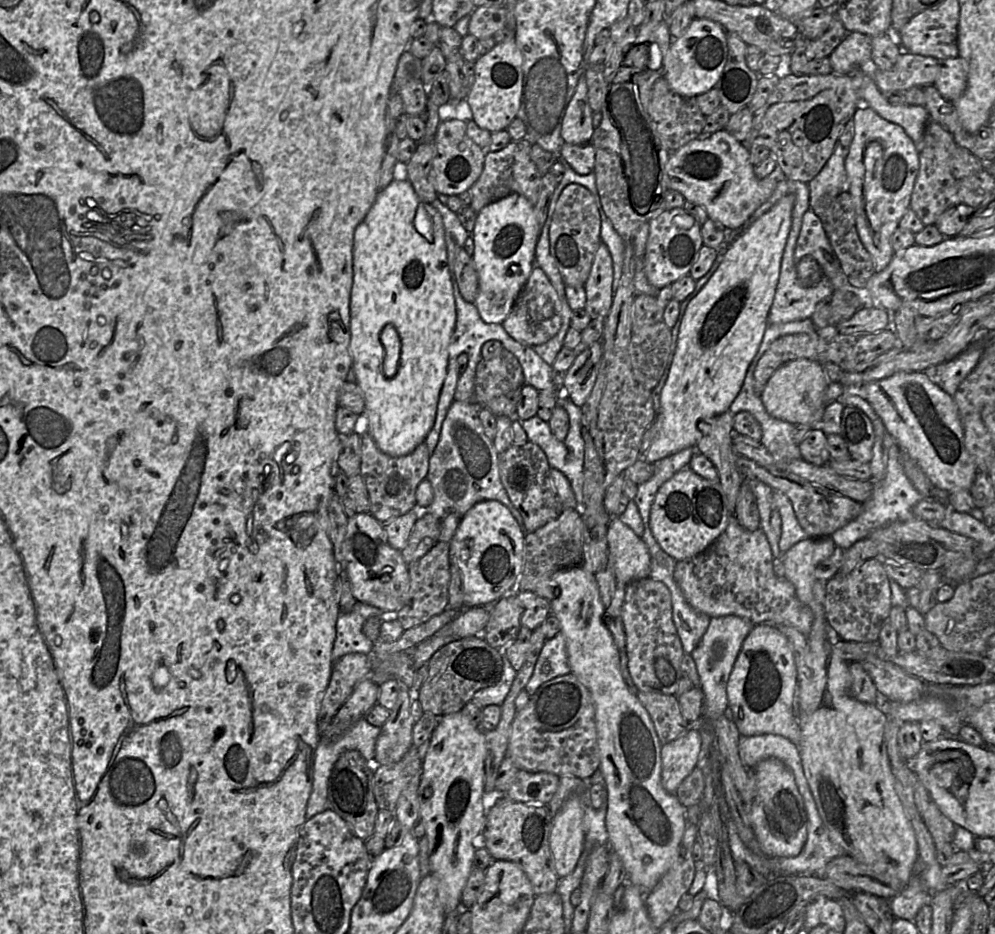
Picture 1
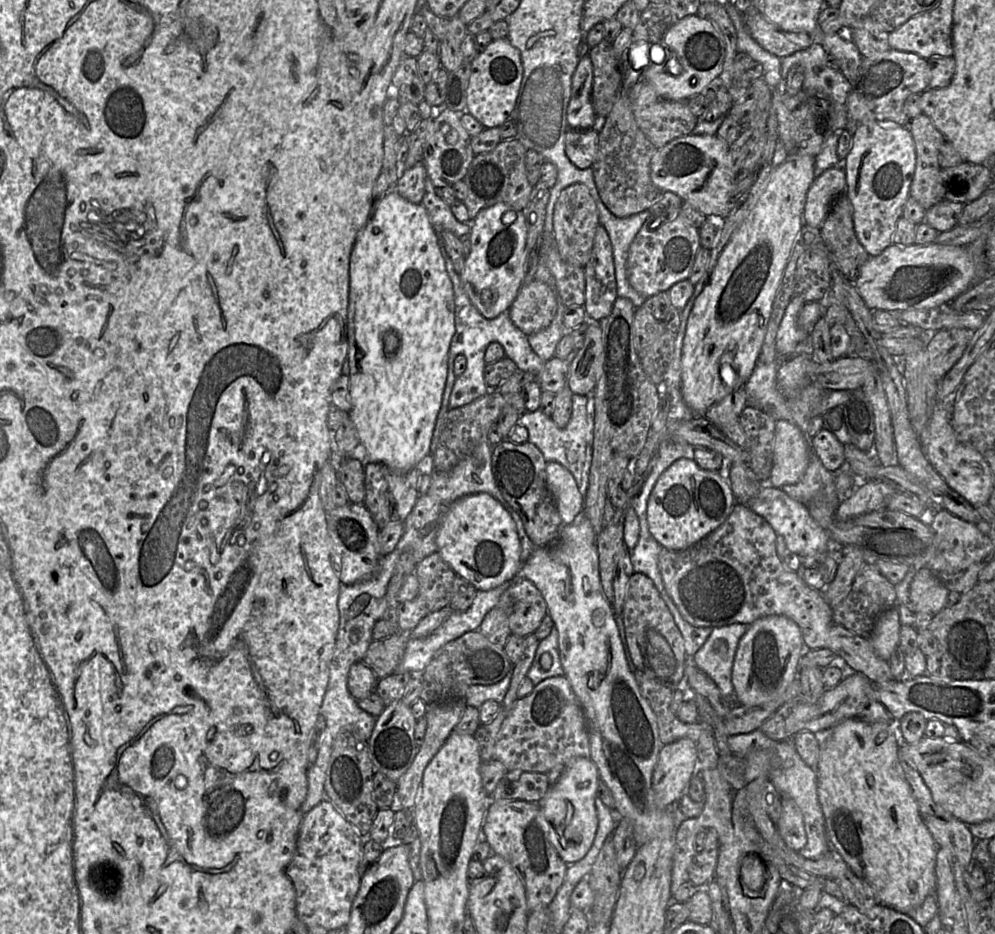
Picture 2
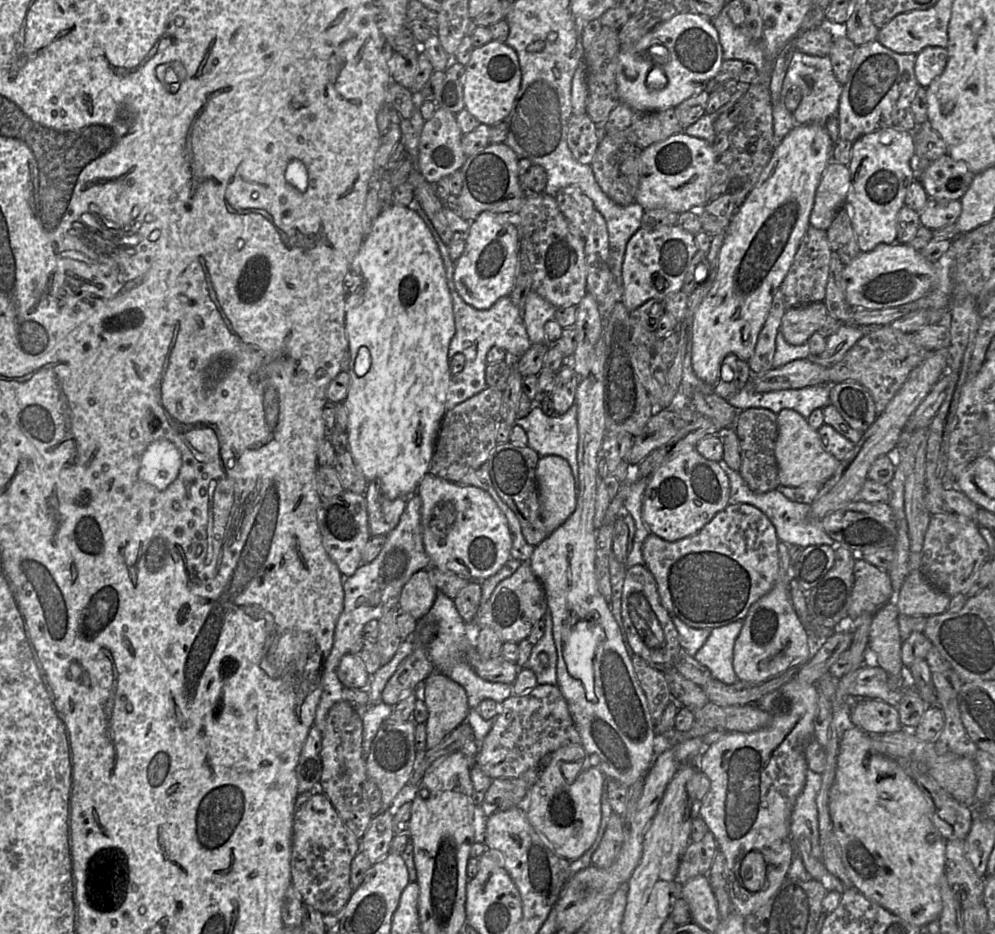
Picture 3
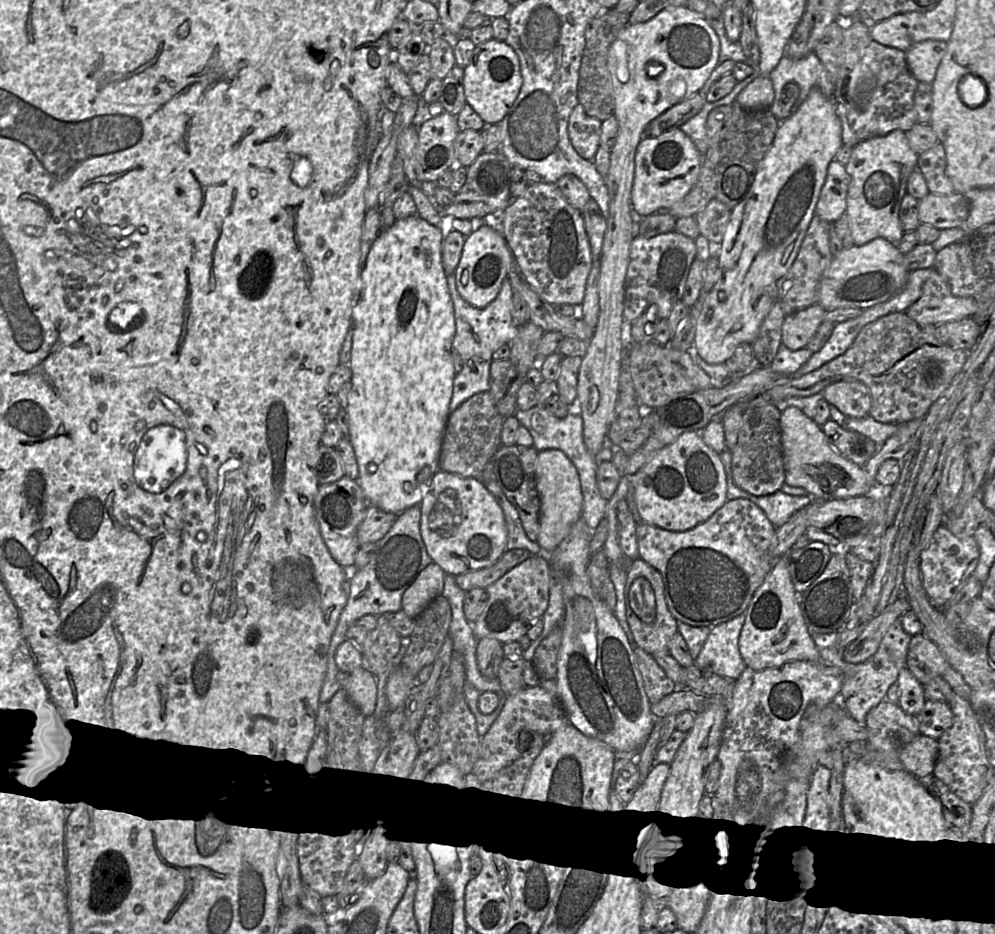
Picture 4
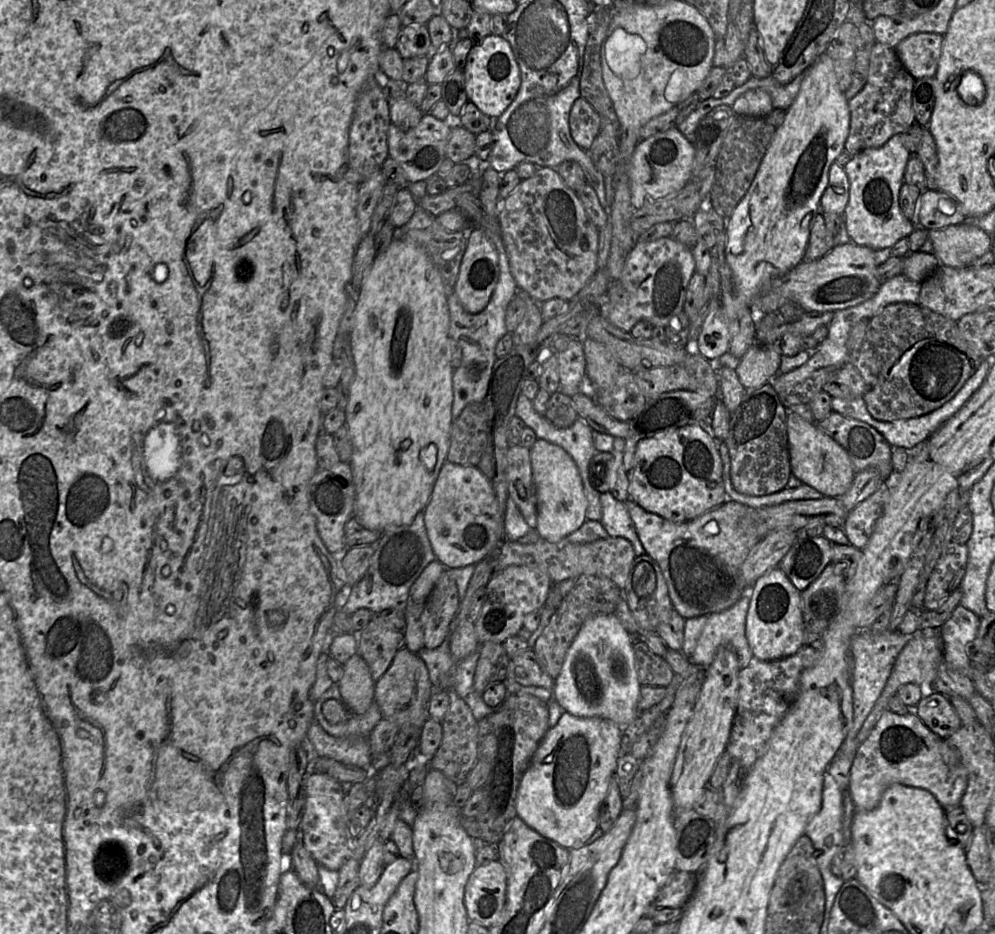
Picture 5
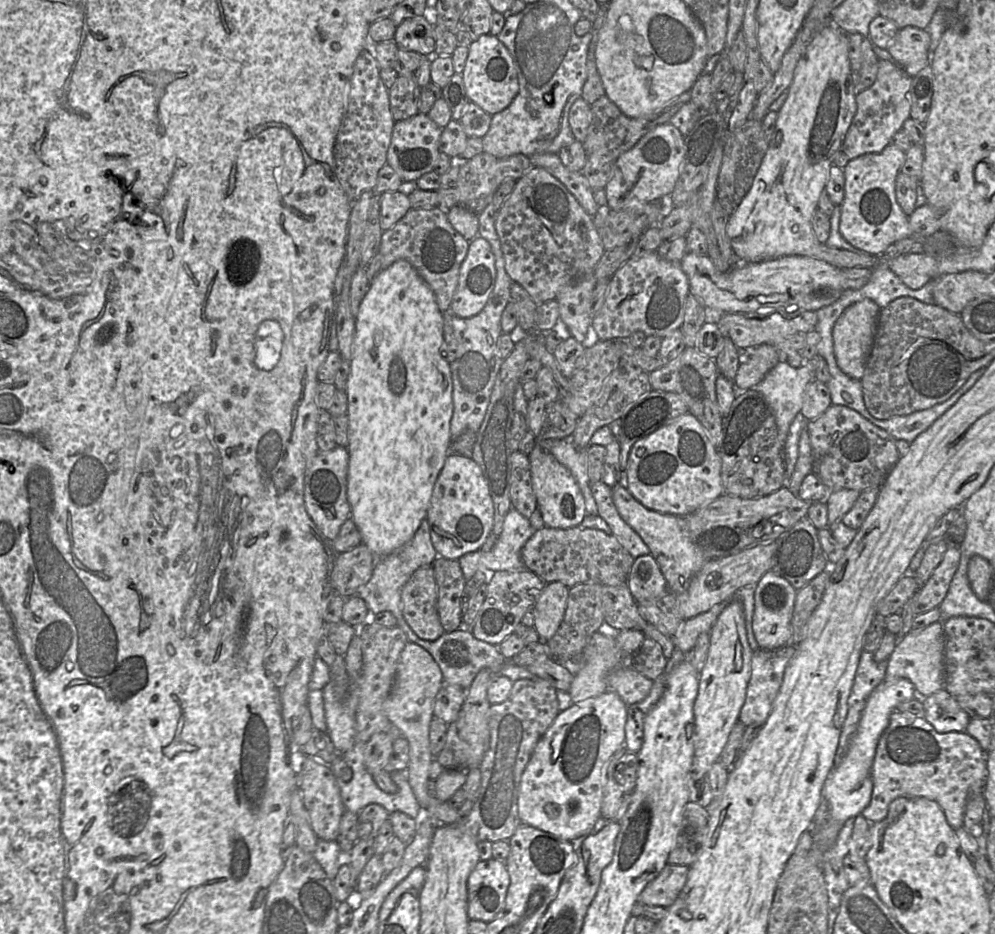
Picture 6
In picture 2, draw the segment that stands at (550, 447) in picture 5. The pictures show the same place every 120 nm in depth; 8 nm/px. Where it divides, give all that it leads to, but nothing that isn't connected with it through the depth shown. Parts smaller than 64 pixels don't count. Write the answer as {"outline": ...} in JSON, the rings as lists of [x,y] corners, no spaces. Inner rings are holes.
{"outline":[[[547,462],[545,471],[547,487],[555,500],[561,521],[564,525],[570,524],[582,513],[584,497],[573,475],[564,466]]]}

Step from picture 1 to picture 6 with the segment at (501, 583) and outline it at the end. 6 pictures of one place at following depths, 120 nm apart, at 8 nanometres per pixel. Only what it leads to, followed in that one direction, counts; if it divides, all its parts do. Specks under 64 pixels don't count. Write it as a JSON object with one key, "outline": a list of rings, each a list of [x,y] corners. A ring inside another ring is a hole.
{"outline":[[[449,453],[432,489],[426,519],[430,538],[438,556],[458,560],[464,554],[479,550],[493,527],[494,507],[487,482],[478,464],[469,457]]]}

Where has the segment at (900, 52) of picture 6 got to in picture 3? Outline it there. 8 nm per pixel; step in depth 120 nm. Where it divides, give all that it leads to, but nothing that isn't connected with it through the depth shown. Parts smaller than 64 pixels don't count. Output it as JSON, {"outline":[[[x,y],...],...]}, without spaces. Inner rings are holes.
{"outline":[[[927,46],[917,54],[914,71],[920,86],[928,87],[944,71],[948,50],[939,46]]]}

